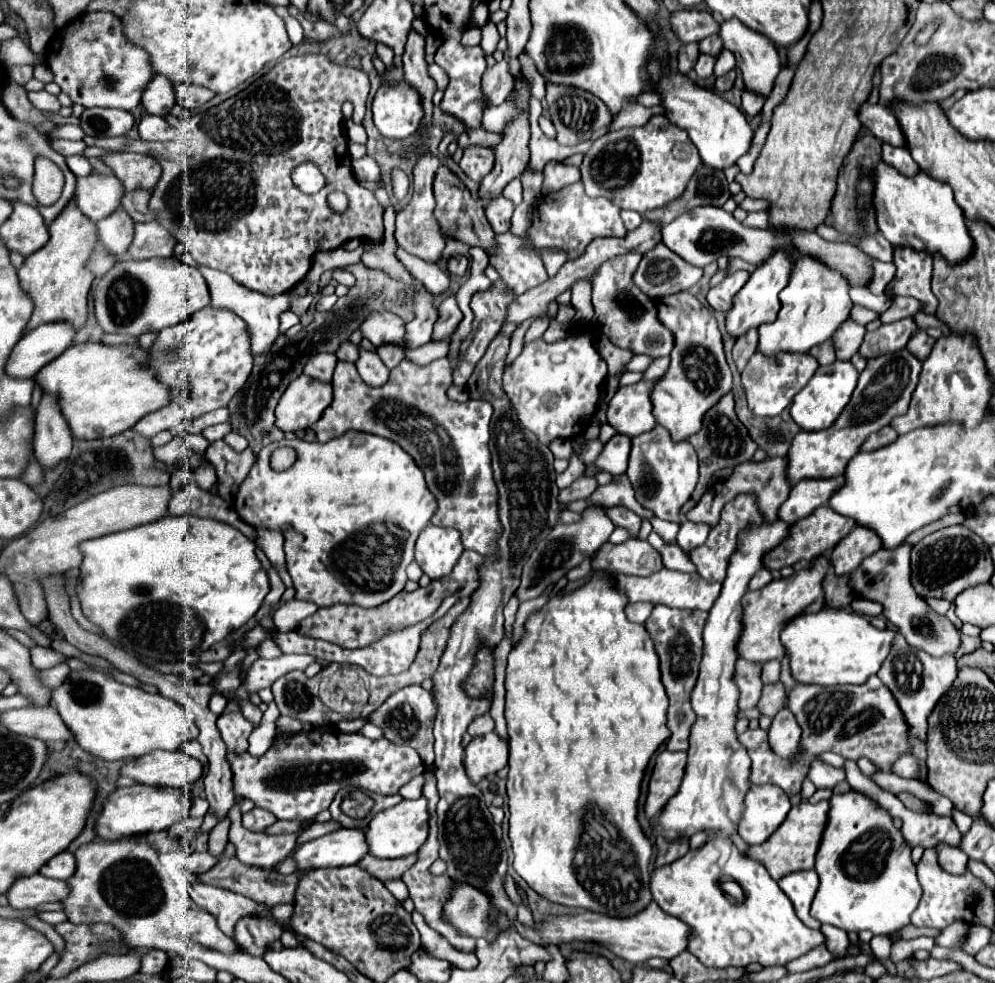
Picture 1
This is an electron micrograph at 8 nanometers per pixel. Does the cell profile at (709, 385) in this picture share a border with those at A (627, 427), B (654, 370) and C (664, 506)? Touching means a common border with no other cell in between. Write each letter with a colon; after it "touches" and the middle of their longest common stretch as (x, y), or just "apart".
A: touches (651, 402)
B: touches (667, 369)
C: touches (669, 434)

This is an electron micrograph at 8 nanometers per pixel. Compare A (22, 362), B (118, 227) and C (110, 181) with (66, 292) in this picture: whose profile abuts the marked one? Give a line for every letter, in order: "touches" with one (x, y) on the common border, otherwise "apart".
A: touches (52, 322)
B: touches (96, 231)
C: touches (82, 212)

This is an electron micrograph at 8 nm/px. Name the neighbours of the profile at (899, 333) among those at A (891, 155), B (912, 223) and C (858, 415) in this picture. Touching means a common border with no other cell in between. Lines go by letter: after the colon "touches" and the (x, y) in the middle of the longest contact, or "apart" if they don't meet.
A: apart
B: apart
C: touches (886, 353)

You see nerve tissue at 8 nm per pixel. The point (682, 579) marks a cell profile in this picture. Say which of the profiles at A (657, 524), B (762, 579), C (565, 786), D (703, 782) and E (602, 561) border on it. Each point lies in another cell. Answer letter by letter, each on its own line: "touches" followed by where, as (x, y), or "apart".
A: apart
B: apart
C: touches (621, 589)
D: touches (717, 597)
E: touches (639, 575)

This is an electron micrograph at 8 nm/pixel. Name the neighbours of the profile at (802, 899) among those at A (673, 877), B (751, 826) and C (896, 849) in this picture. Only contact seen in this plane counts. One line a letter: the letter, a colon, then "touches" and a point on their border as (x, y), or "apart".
A: touches (794, 910)
B: apart
C: touches (813, 897)

